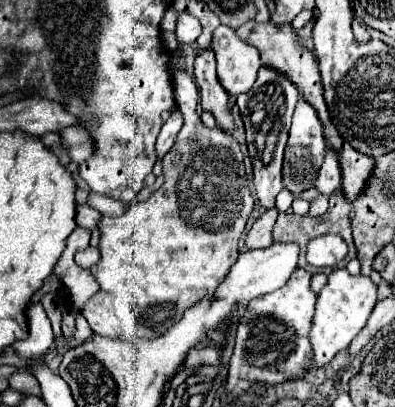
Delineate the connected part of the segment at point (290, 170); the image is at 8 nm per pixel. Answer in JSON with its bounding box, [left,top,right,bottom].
[282,97,324,195]

